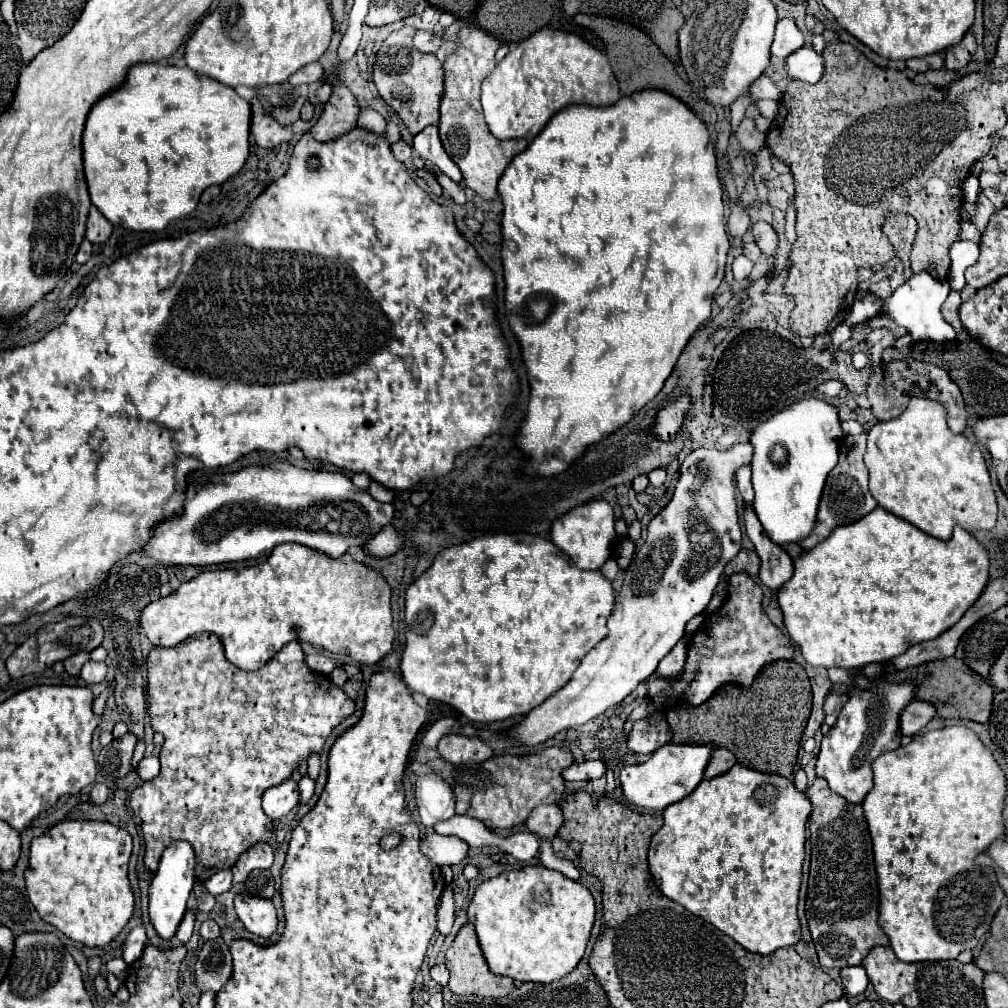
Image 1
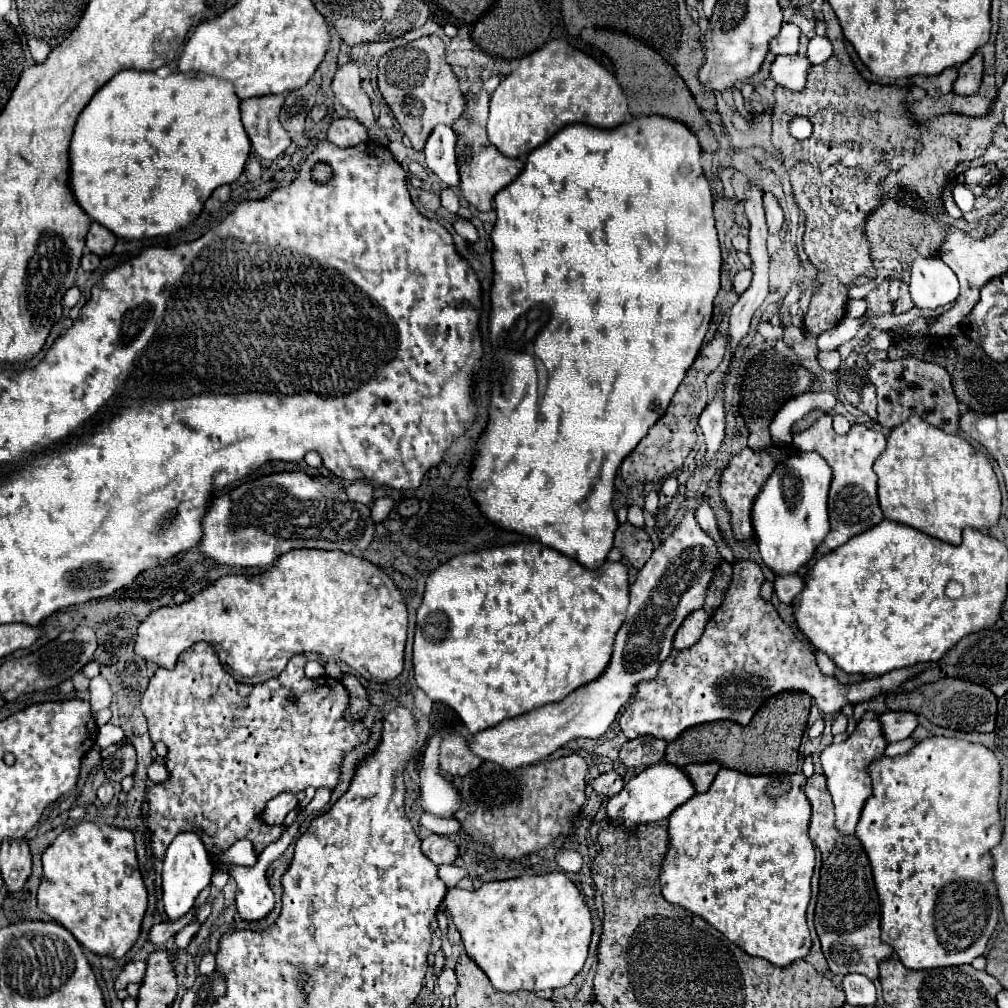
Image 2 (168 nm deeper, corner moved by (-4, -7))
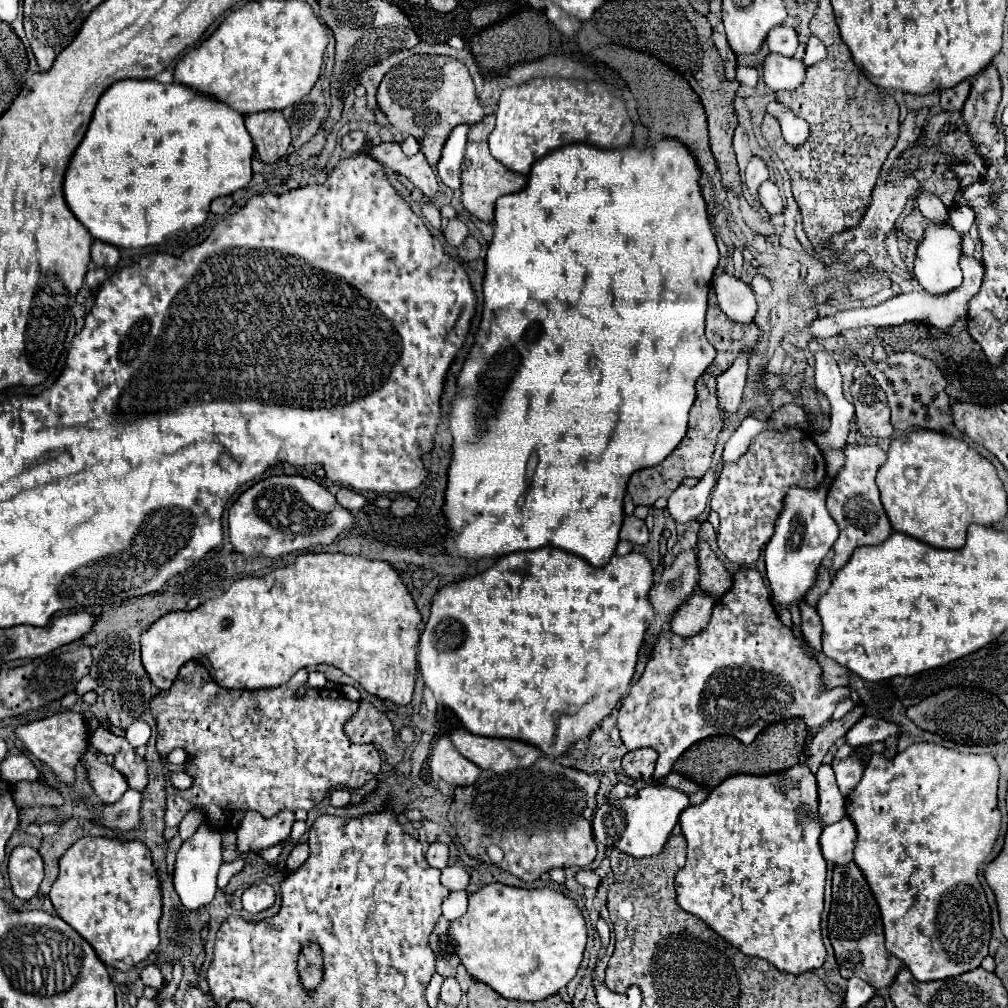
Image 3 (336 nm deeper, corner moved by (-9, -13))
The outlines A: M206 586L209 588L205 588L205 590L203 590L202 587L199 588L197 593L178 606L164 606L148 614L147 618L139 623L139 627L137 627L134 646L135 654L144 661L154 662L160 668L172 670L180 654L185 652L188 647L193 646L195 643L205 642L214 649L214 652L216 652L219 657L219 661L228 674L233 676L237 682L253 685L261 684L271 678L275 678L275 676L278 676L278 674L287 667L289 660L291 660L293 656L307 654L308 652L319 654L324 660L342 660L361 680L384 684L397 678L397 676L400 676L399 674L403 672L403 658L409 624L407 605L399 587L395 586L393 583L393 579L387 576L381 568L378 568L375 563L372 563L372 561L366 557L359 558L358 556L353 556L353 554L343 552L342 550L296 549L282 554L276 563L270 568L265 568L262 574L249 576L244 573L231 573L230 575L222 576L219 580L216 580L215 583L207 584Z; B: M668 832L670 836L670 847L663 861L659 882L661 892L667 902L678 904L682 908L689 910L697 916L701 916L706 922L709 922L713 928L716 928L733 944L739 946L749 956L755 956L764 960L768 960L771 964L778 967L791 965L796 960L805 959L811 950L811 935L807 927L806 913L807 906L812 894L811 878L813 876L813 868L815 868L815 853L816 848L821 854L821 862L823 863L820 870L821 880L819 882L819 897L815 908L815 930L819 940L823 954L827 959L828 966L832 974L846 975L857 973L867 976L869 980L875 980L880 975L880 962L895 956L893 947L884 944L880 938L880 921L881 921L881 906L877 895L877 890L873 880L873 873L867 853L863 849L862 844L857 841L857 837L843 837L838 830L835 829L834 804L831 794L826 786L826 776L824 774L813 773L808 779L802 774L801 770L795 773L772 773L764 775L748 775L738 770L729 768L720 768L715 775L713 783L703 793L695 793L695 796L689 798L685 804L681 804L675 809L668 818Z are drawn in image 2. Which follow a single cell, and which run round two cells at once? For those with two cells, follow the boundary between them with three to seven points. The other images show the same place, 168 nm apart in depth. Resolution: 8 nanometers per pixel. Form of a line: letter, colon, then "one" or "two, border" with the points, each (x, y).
A: one
B: two, border (808, 779), (803, 786), (804, 794), (811, 806), (807, 835), (816, 847)

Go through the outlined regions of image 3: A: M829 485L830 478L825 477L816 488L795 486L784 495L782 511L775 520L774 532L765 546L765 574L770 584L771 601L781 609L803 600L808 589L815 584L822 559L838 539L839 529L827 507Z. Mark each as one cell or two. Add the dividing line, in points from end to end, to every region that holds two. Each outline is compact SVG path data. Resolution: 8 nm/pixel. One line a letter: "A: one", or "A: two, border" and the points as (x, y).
A: one

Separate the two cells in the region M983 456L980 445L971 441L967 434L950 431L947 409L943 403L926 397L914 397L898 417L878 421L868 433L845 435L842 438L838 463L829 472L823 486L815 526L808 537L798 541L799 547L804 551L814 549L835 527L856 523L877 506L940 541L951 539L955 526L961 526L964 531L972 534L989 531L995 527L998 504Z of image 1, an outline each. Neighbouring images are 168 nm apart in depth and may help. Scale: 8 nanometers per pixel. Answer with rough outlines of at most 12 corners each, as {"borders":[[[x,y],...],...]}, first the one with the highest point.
{"borders":[[[910,399],[866,433],[878,506],[940,541],[995,527],[980,445]],[[866,433],[845,435],[804,551],[877,501],[868,489]]]}

